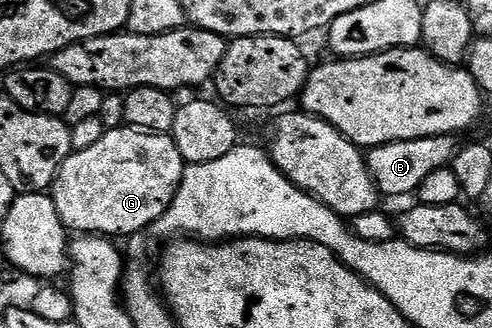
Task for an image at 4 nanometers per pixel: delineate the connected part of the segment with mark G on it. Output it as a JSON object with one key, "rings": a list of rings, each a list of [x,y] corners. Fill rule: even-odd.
{"rings":[[[127,124],[119,130],[105,130],[102,140],[91,148],[77,150],[62,164],[50,197],[58,208],[58,216],[69,231],[80,236],[131,236],[147,231],[170,208],[184,175],[184,157],[178,152],[171,133],[149,134]]]}

